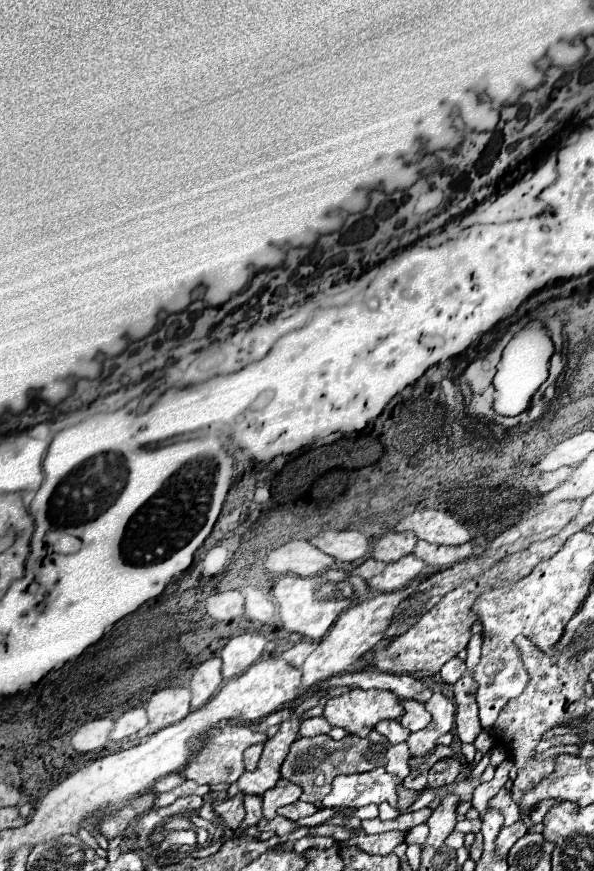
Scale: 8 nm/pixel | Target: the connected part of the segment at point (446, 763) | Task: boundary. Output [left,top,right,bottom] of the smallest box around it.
[428,759,462,787]

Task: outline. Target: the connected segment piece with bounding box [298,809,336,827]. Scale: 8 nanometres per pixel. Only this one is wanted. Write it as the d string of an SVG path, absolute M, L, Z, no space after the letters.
M318 809L318 813L314 813L312 817L304 817L298 821L298 825L304 825L304 827L310 827L310 825L320 825L320 823L326 823L330 817L334 817L336 811L334 809Z

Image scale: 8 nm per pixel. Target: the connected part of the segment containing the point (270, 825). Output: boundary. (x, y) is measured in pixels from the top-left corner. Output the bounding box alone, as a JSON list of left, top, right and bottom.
[262,815,298,843]

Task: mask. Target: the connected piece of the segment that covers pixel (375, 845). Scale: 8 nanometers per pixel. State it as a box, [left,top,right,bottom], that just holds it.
[342,829,406,855]

